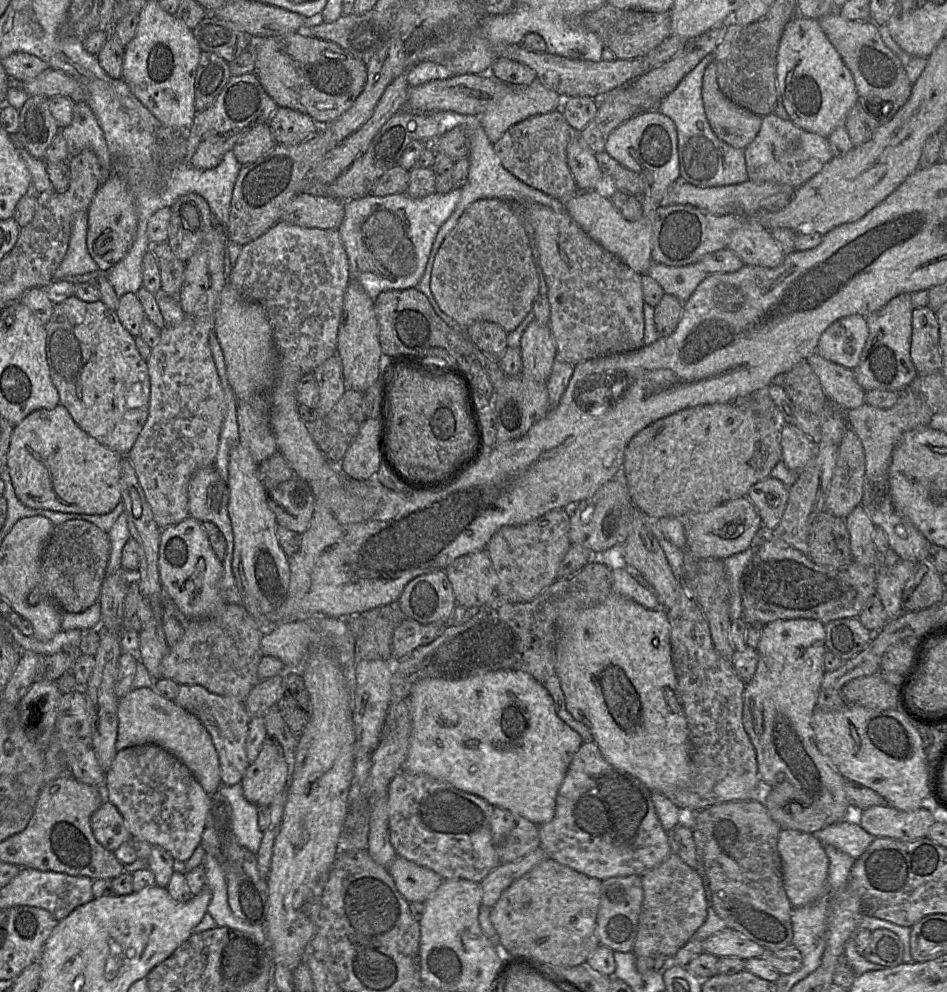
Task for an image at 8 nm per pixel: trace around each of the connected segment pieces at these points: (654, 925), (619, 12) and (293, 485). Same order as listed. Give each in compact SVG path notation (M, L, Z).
M678 855L670 856L641 876L642 909L632 952L636 957L664 955L672 958L703 924L707 916L706 898L698 872Z
M611 4L586 13L582 26L596 34L604 46L611 49L618 59L646 56L671 35L671 12L649 12L637 9L621 9Z
M294 476L267 491L267 498L278 525L298 534L307 530L315 508L315 496L305 481Z

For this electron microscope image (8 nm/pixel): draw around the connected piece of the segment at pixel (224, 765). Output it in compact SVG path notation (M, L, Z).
M182 685L175 698L175 704L194 715L211 736L218 755L221 785L240 783L248 765L245 743L250 718L245 705L235 698L213 694L199 685Z

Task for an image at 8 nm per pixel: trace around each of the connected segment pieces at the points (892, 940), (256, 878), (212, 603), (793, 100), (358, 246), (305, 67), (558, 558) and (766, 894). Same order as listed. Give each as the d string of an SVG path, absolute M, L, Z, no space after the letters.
M880 928L872 932L870 942L862 956L885 968L894 968L903 963L903 944L894 932Z
M218 791L210 795L210 807L206 815L206 823L202 833L200 846L205 853L214 857L219 863L227 886L228 904L232 913L242 921L253 925L264 925L267 914L268 888L267 877L260 874L257 868L257 854L251 853L241 846L231 828L232 809L228 800Z
M192 517L162 528L158 570L164 597L170 599L189 619L216 616L227 603L219 590L223 562L211 548L202 522Z
M795 15L786 25L777 52L778 99L781 99L790 121L799 128L828 138L846 118L859 99L854 78L840 54L823 32L819 20Z
M461 189L448 193L433 193L424 198L413 198L405 193L387 196L372 194L345 201L344 219L338 228L348 260L350 279L358 281L371 299L375 300L384 291L415 288L420 282L441 225L453 213L461 197Z
M294 32L271 37L253 37L250 43L256 51L254 73L267 94L280 107L287 107L310 115L320 126L331 122L347 111L364 90L367 64L334 42Z
M563 509L547 512L523 525L501 527L486 550L497 575L497 595L511 602L534 599L557 580L559 565L571 546L570 516Z
M754 800L713 804L695 812L695 828L705 837L703 867L712 905L726 927L740 932L765 949L792 945L791 910L777 850L780 826L765 806Z

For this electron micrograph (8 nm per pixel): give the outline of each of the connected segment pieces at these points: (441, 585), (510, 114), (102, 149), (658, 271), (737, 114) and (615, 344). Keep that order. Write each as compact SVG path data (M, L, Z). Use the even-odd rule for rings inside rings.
M444 570L411 580L397 602L406 619L420 624L449 623L456 605L452 585Z
M538 80L528 85L515 85L513 90L495 96L481 113L480 123L494 144L512 125L536 114L561 109L564 98Z
M75 102L72 122L60 130L67 142L69 157L91 150L102 167L101 186L110 177L111 160L104 133L86 102Z
M652 262L647 272L663 288L666 294L686 302L697 286L708 276L700 265L667 266Z
M715 60L704 72L702 99L707 119L719 139L734 148L746 149L756 138L763 117L736 105L724 95L718 84Z
M525 202L527 221L534 229L540 265L548 287L550 321L557 356L576 365L643 345L644 314L641 274L588 236L566 212Z

